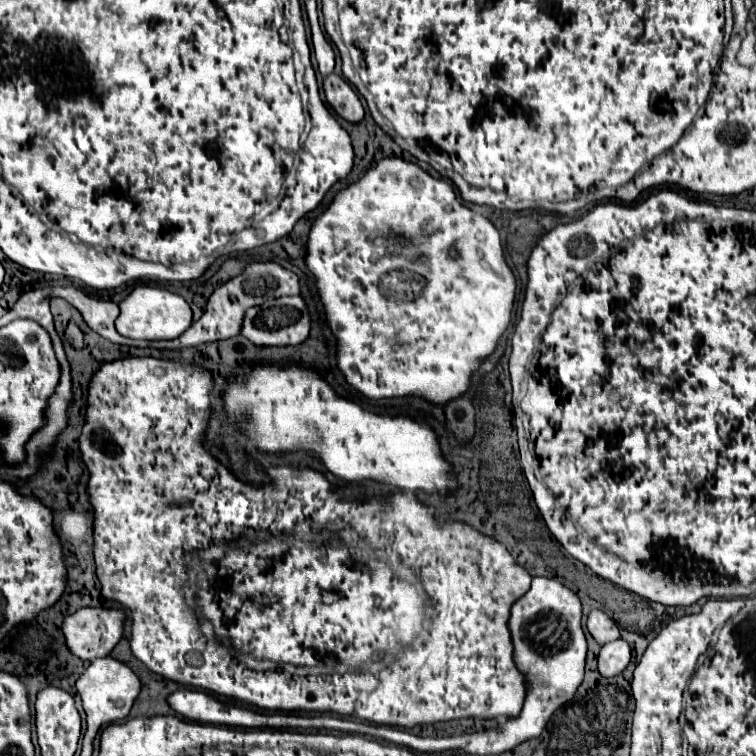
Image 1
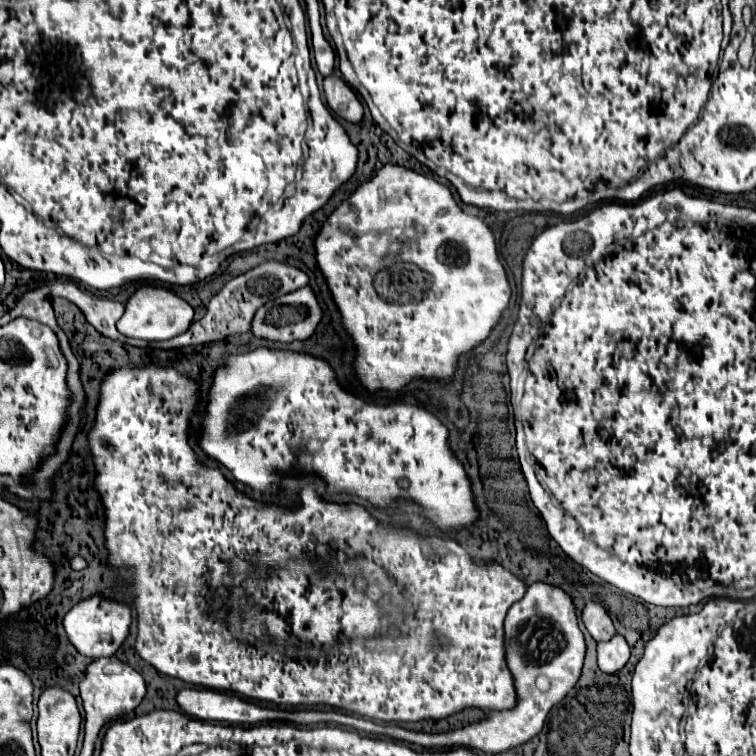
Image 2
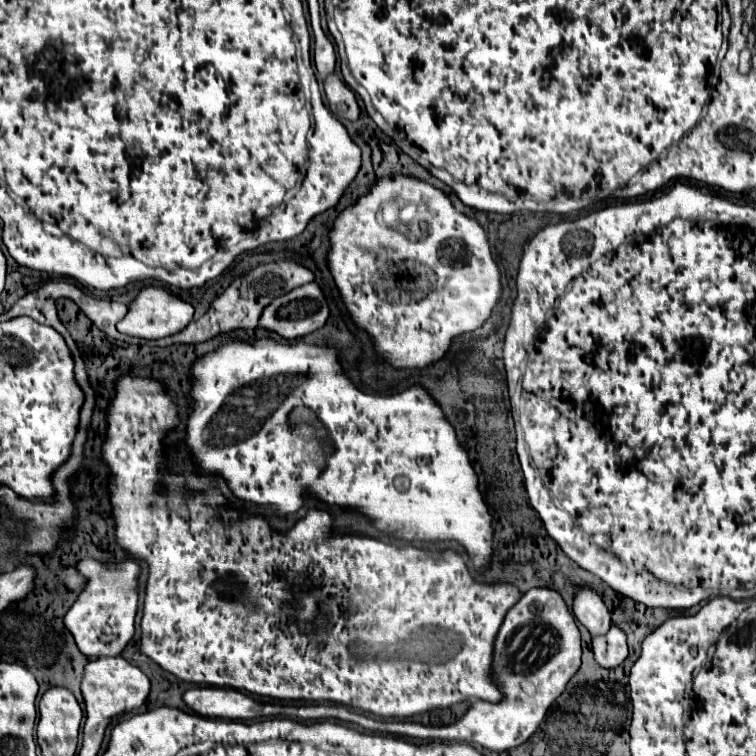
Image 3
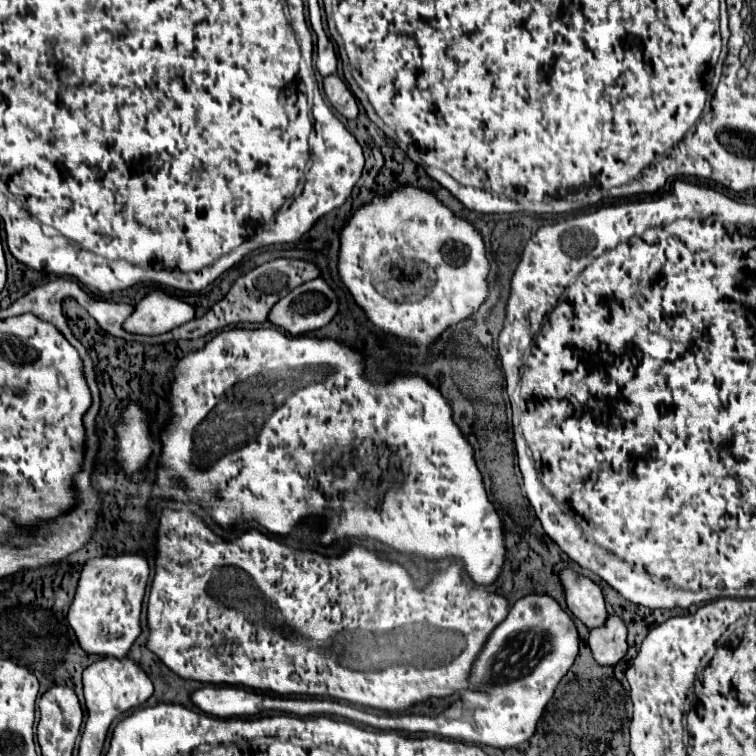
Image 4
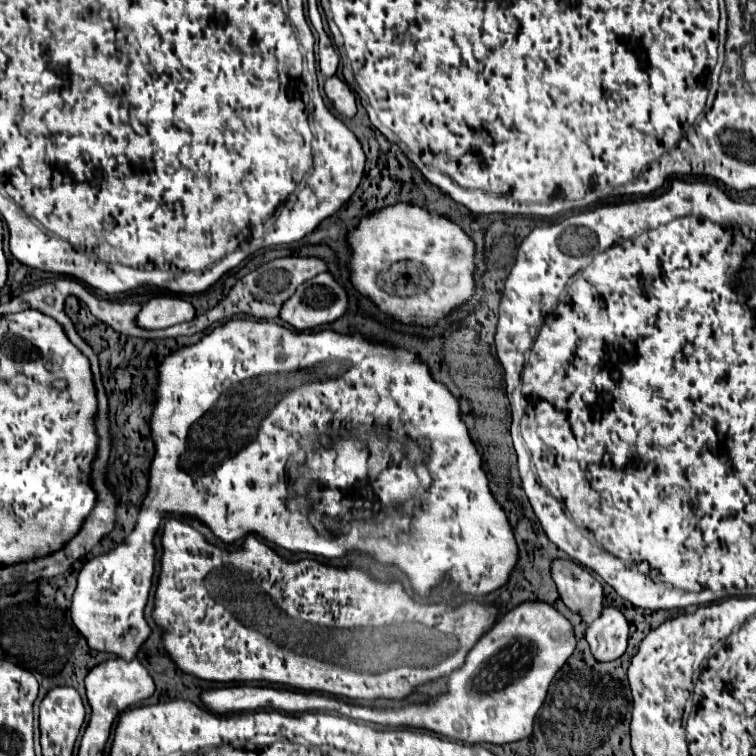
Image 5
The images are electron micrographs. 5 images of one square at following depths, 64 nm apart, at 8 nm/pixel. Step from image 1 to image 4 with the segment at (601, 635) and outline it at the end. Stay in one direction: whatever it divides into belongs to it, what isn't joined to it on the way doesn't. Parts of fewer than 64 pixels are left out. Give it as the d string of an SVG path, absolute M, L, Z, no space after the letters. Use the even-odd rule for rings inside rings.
M562 570L560 580L566 592L570 612L590 630L604 626L604 618L608 618L608 612L600 586L572 570Z

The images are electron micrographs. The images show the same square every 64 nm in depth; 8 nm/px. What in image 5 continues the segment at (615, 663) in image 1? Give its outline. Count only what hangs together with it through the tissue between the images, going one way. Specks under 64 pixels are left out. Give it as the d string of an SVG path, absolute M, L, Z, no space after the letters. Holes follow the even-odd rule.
M604 608L602 616L586 628L586 640L598 662L612 662L626 652L628 622L616 608Z

